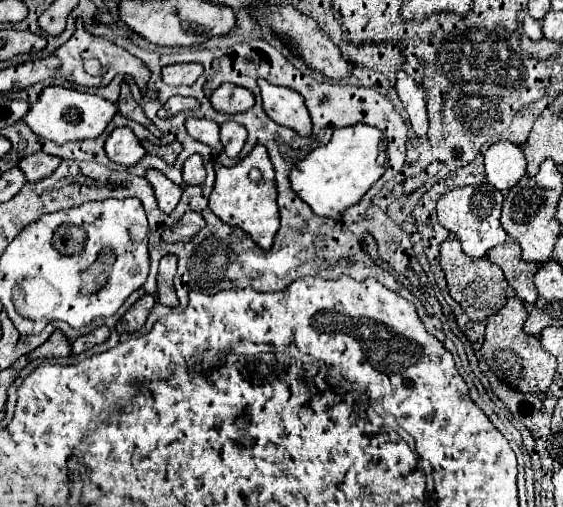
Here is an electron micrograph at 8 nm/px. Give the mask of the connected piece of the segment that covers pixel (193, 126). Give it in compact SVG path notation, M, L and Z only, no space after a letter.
M189 117L189 119L185 121L185 127L187 127L187 133L189 133L193 139L197 139L197 141L201 141L201 143L205 143L205 145L217 149L217 151L223 151L221 141L219 141L219 125L215 125L213 121Z

